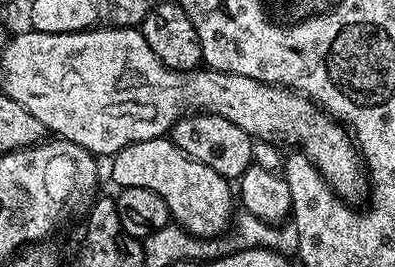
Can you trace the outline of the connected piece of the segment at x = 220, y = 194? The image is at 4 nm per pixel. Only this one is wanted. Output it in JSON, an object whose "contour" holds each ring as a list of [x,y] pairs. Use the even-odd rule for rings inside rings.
{"contour":[[[159,138],[124,146],[124,150],[114,153],[109,164],[110,176],[119,189],[140,186],[152,190],[152,194],[160,194],[164,206],[168,206],[171,221],[194,236],[223,235],[236,215],[231,181],[216,174],[212,166],[204,166],[204,162],[196,162],[183,154],[173,139]]]}

